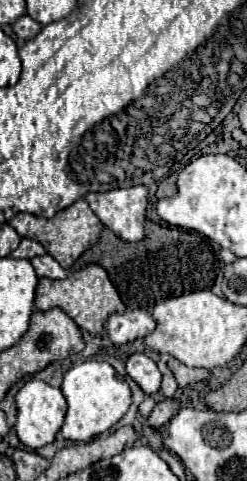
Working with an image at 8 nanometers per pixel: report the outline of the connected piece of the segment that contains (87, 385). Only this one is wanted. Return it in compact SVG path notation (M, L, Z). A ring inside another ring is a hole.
M85 361L71 367L65 377L61 391L67 399L67 415L65 425L61 427L61 435L69 441L91 441L103 431L111 429L129 409L131 405L131 389L129 383L117 377L117 371L105 361Z

